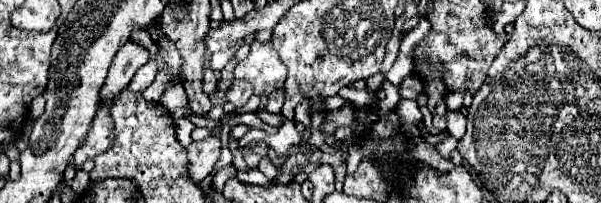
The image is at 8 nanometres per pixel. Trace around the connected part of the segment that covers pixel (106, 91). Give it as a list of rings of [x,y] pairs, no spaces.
[[[133,41],[125,43],[121,47],[121,51],[117,53],[111,69],[109,69],[109,75],[107,75],[107,81],[101,89],[101,103],[107,105],[107,101],[115,99],[123,89],[127,89],[127,85],[131,83],[135,71],[145,65],[149,59],[149,51]]]

